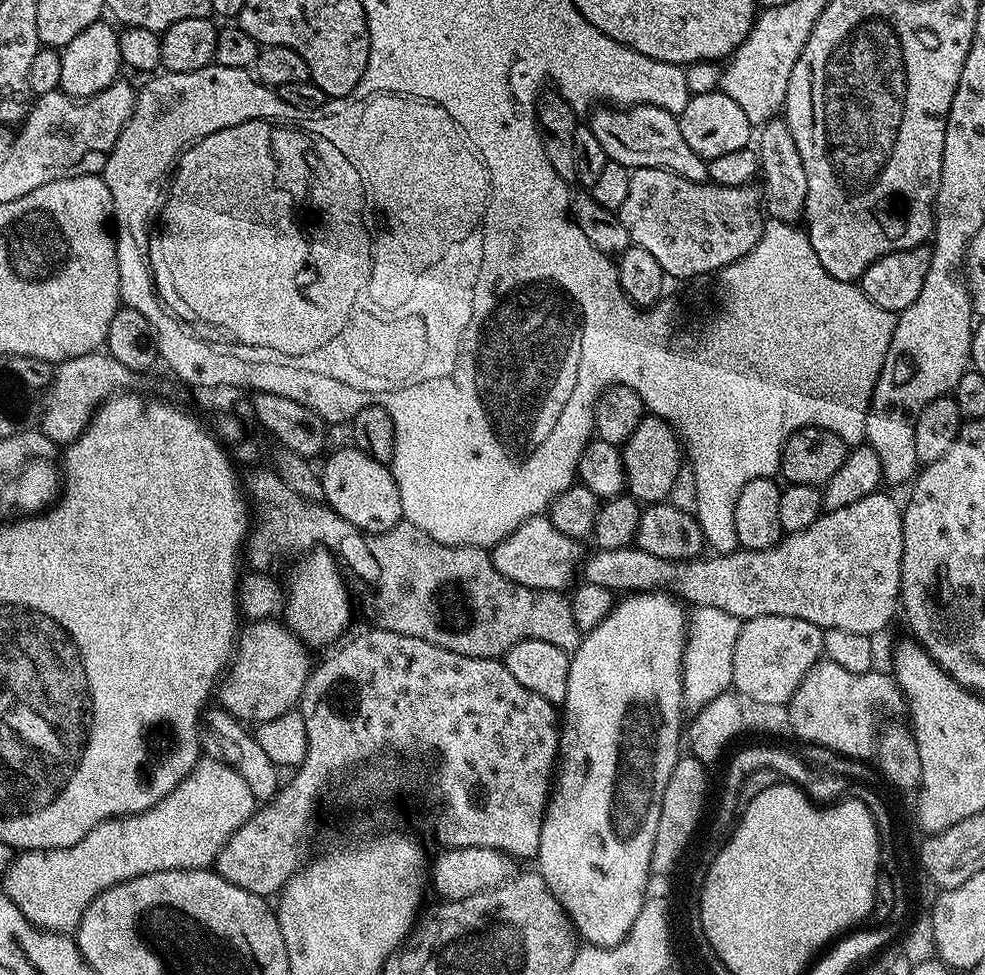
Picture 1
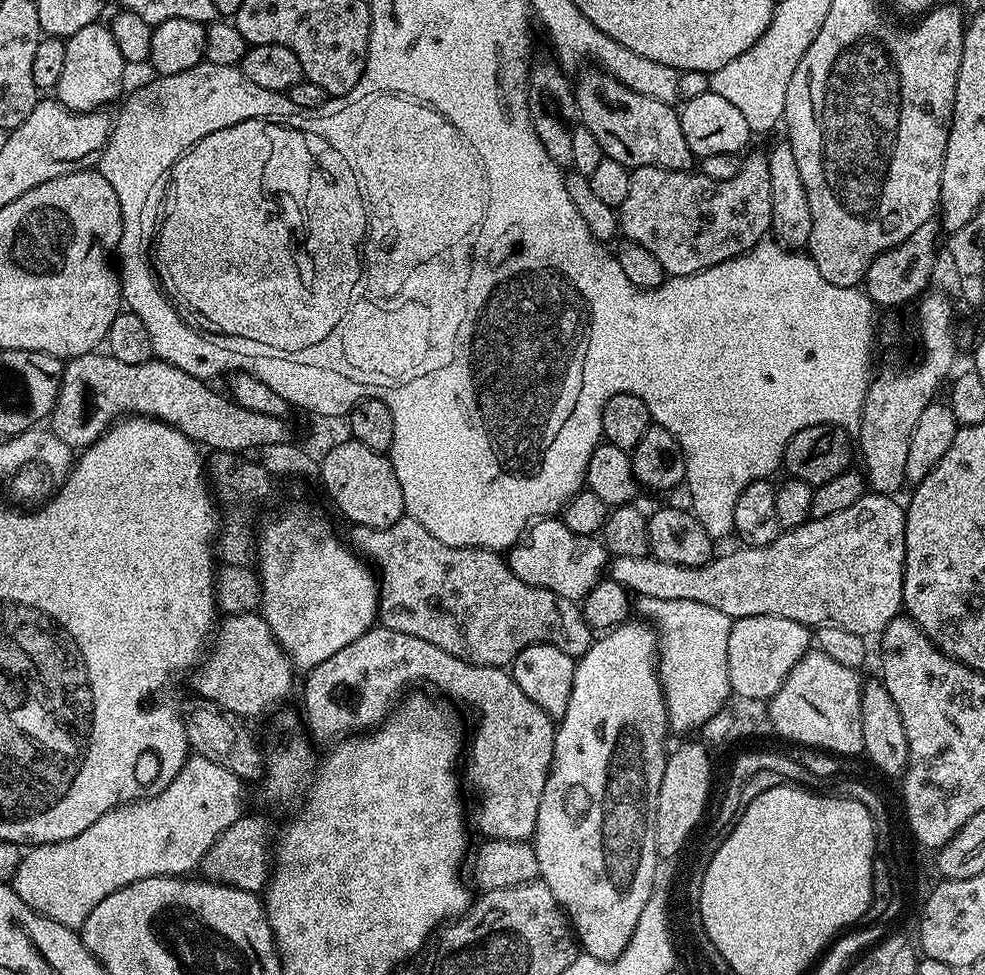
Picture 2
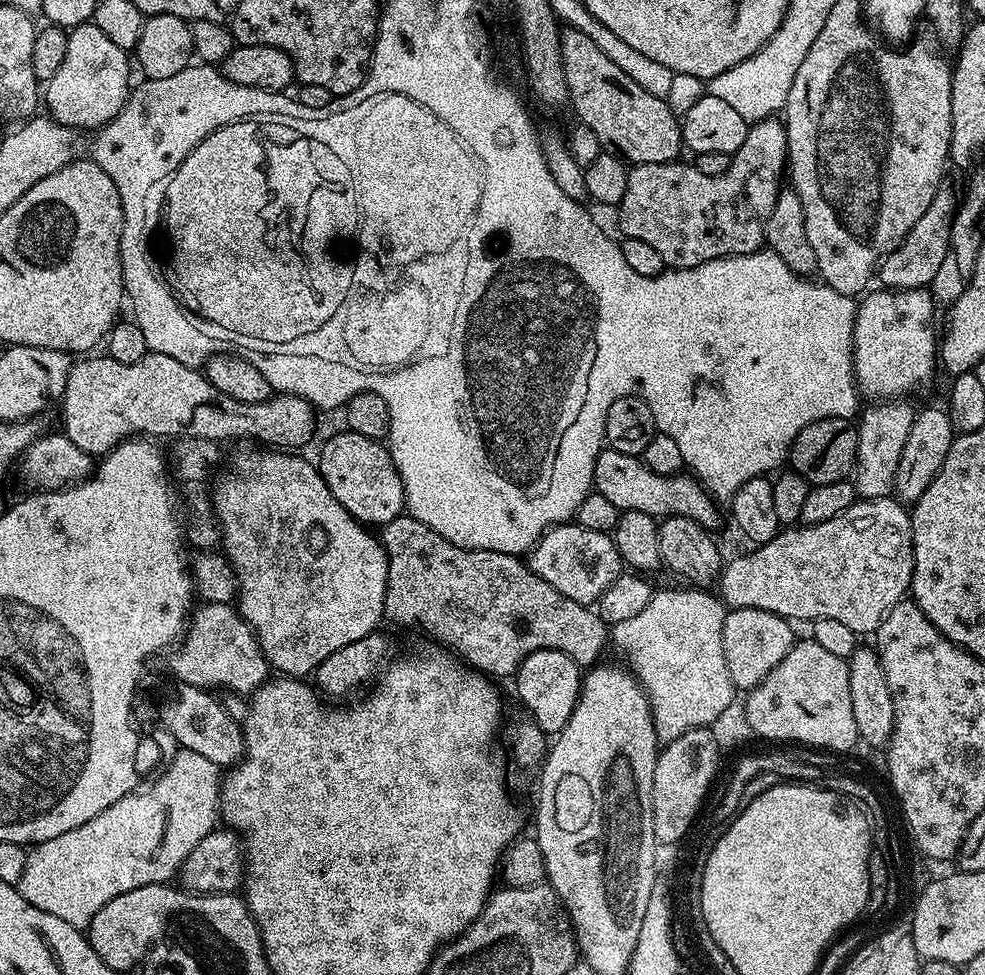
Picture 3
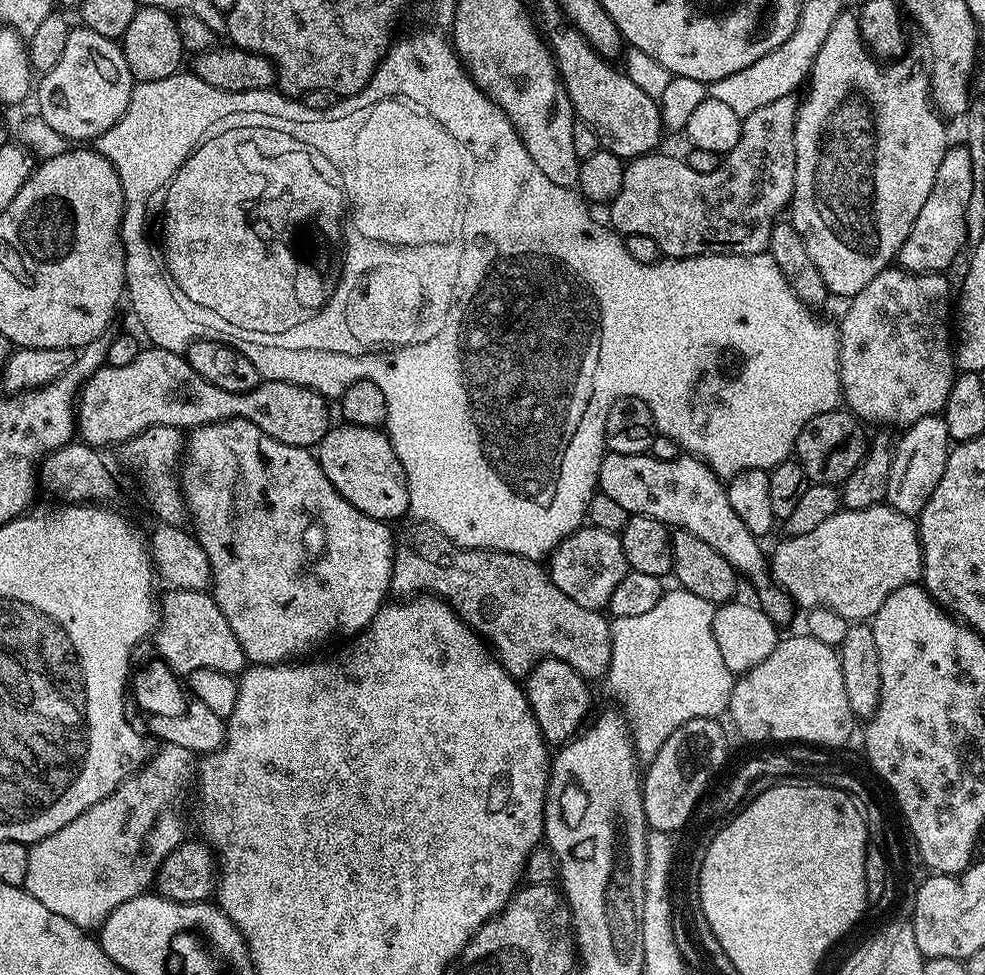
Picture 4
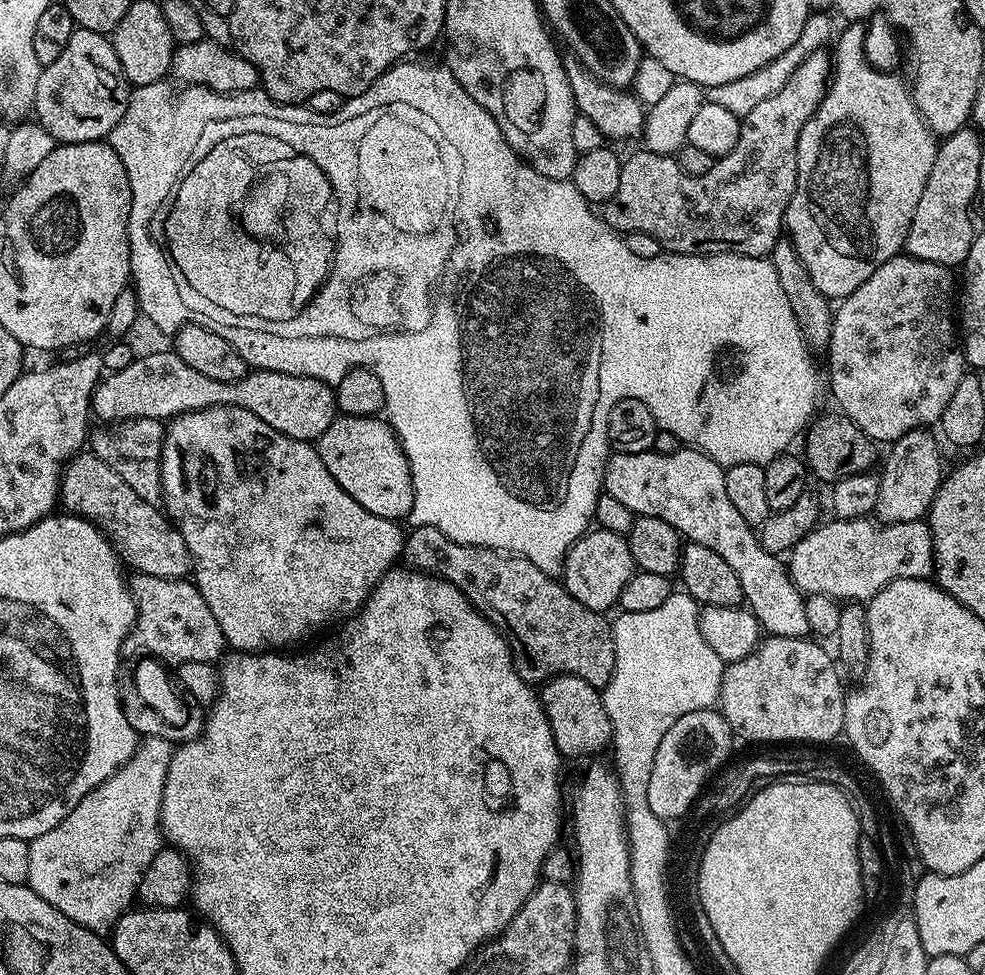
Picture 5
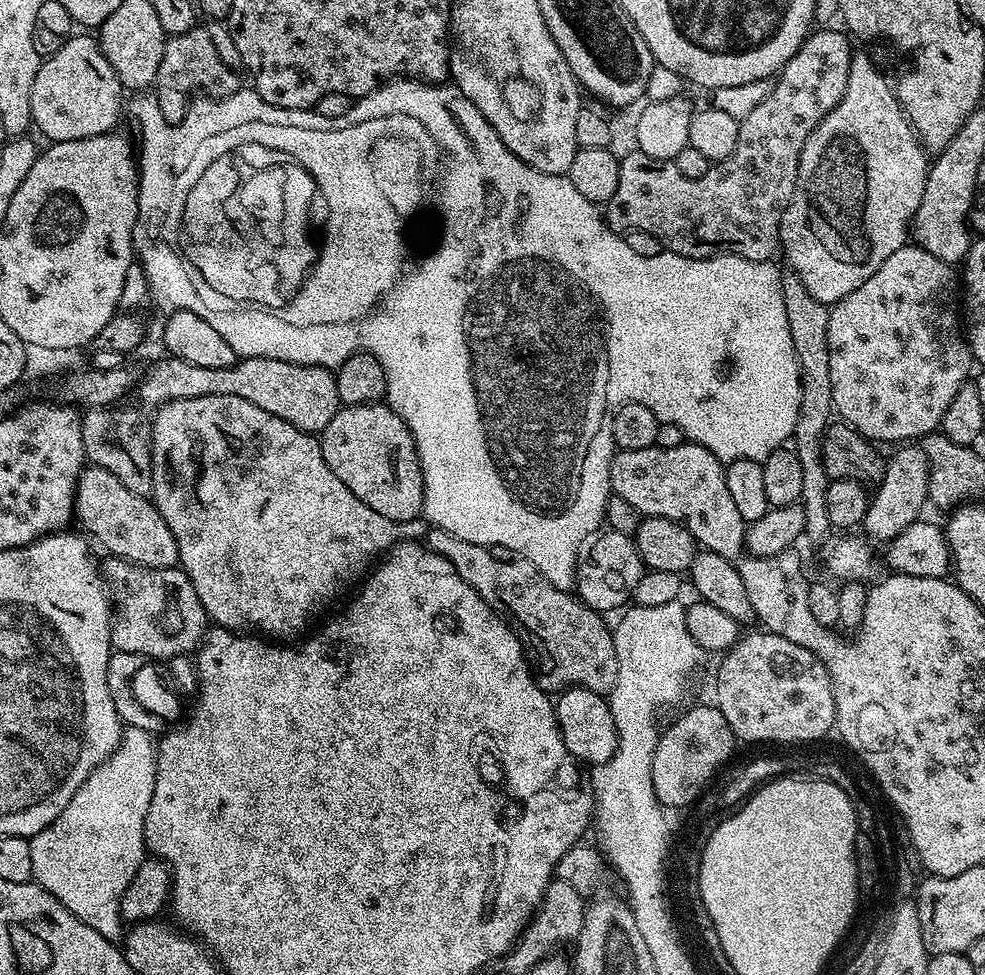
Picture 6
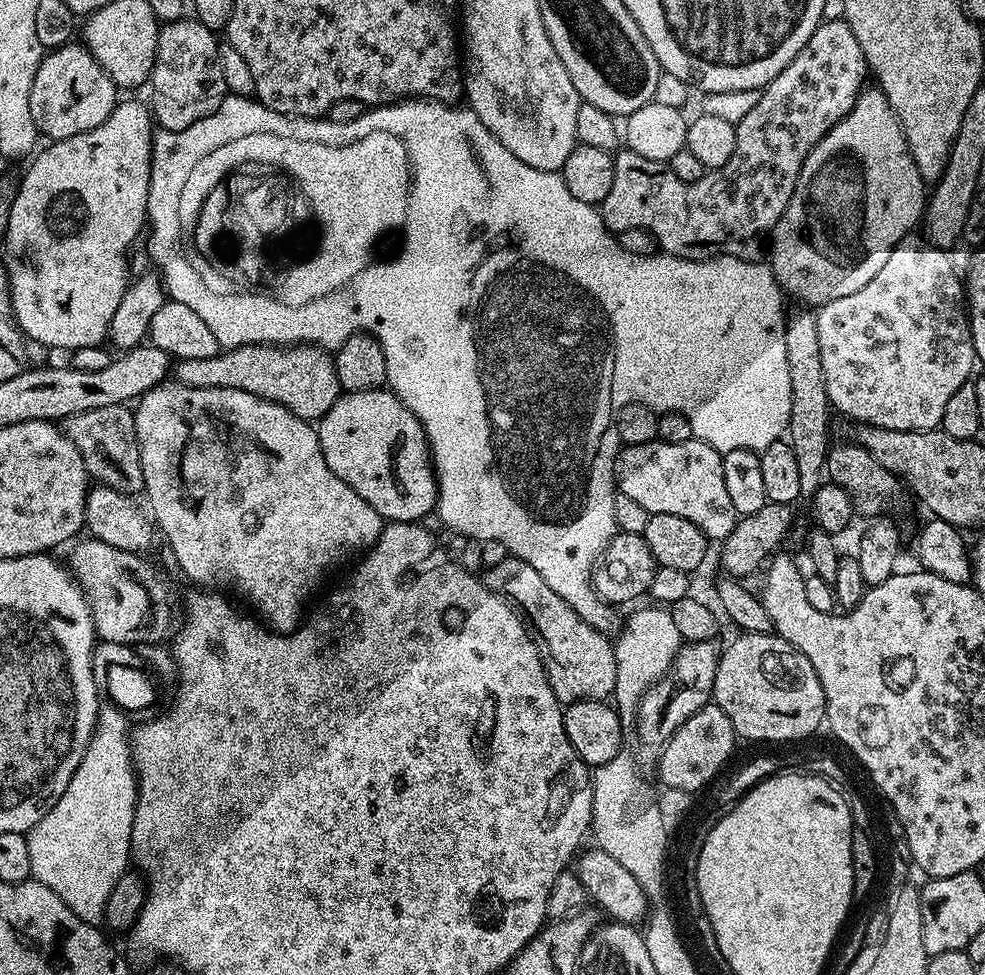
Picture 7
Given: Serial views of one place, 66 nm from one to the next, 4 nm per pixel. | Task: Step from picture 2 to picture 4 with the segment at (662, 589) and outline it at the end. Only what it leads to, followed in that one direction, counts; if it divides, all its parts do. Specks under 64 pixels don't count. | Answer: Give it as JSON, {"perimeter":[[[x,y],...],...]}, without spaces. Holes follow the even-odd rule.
{"perimeter":[[[886,502],[869,508],[844,508],[838,510],[826,522],[806,534],[788,536],[770,552],[770,576],[779,584],[793,605],[801,609],[829,608],[834,614],[842,614],[850,622],[868,622],[876,612],[898,590],[907,584],[920,580],[922,570],[922,550],[920,549],[920,529],[913,517],[891,508]]]}

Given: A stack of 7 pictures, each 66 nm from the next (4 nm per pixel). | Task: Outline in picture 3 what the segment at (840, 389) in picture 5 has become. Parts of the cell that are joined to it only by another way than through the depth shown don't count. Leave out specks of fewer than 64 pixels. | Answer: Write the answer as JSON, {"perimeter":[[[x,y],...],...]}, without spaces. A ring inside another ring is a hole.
{"perimeter":[[[897,288],[879,291],[869,291],[856,306],[852,335],[852,375],[856,378],[859,395],[869,396],[867,398],[869,401],[883,402],[912,398],[908,396],[922,391],[935,378],[936,368],[938,372],[936,300],[931,296],[928,288]]]}

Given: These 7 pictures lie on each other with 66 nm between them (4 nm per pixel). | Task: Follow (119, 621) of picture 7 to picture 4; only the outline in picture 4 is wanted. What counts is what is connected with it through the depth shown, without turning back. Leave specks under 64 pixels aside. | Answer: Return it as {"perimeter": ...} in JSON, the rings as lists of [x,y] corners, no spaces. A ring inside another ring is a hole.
{"perimeter":[[[178,588],[162,596],[162,623],[155,629],[154,641],[159,659],[169,664],[178,674],[196,670],[218,670],[231,674],[243,673],[246,659],[230,622],[218,610],[218,602],[211,591],[195,592]]]}

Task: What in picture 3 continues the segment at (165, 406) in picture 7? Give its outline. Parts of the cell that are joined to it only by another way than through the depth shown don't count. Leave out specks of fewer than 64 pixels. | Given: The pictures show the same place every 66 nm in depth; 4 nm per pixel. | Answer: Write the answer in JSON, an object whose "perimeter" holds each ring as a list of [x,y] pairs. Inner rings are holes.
{"perimeter":[[[248,446],[252,448],[240,448],[232,456],[232,472],[224,472],[215,481],[214,487],[210,492],[210,504],[214,509],[215,519],[220,524],[220,532],[224,535],[223,555],[228,557],[229,564],[236,571],[236,586],[238,589],[238,611],[240,617],[251,626],[256,634],[256,641],[260,644],[262,654],[268,659],[269,665],[276,668],[277,673],[283,674],[288,678],[308,678],[315,673],[323,660],[330,658],[342,646],[350,646],[350,642],[358,642],[358,638],[366,638],[371,632],[377,631],[381,627],[380,620],[385,619],[384,614],[384,595],[388,589],[388,555],[383,544],[375,535],[372,536],[367,527],[355,520],[330,494],[326,486],[324,476],[320,473],[319,467],[308,460],[303,460],[300,454],[293,454],[288,450],[273,450],[271,447]]]}

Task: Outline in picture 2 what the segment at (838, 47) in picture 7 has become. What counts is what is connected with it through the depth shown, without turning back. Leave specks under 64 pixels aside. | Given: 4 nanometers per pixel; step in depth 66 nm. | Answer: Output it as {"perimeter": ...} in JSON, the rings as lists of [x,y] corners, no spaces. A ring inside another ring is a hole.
{"perimeter":[[[763,151],[753,156],[745,155],[740,161],[738,174],[726,178],[726,182],[711,180],[692,170],[675,172],[650,165],[631,169],[628,177],[630,187],[626,190],[626,202],[622,202],[618,209],[619,231],[624,232],[627,239],[638,242],[638,246],[646,246],[646,250],[662,262],[662,270],[669,277],[698,274],[735,256],[745,255],[769,235],[772,227],[770,166]]]}

